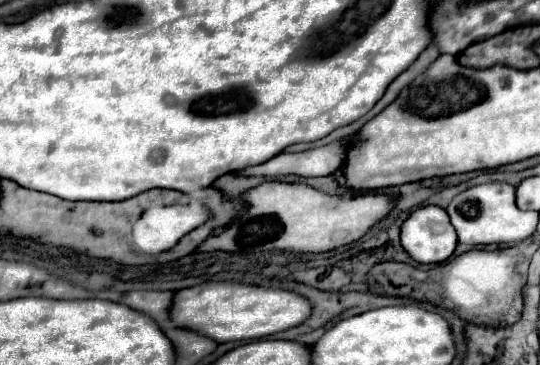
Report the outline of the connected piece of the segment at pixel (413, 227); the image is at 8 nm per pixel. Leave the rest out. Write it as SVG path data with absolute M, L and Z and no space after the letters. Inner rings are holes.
M420 207L402 225L402 247L418 263L446 261L456 243L456 231L442 207Z

